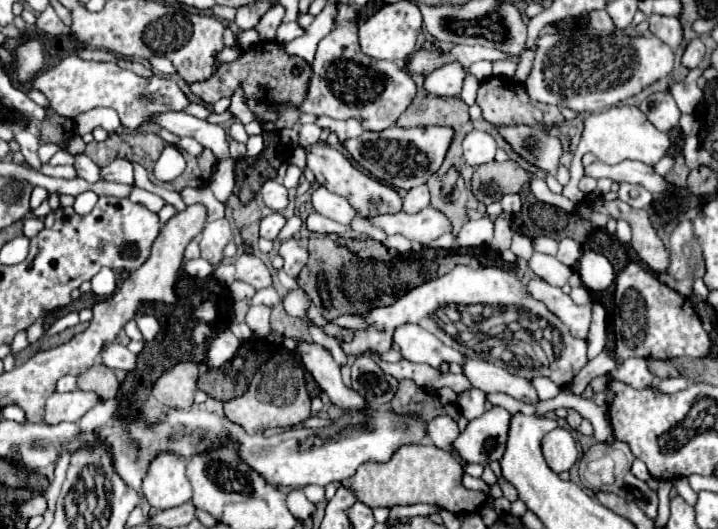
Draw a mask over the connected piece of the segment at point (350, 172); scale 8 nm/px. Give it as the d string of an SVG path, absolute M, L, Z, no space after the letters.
M309 144L309 146L305 146L305 150L307 150L307 168L315 174L317 182L331 188L333 192L345 196L349 200L349 204L353 206L353 210L357 212L357 216L373 218L375 214L397 214L401 210L403 200L395 188L385 186L383 182L357 170L351 164L351 160L345 154L341 154L339 150L329 148L329 146L321 146L321 144Z

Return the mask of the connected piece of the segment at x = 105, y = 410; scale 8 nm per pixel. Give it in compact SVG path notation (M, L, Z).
M99 400L97 406L93 410L89 410L79 420L79 432L81 434L87 434L91 430L97 430L105 422L109 422L109 418L113 416L113 412L115 412L115 400Z

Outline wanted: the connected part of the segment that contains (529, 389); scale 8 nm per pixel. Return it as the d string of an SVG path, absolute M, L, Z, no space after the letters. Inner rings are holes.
M467 358L465 366L463 366L463 374L469 378L469 382L475 388L479 388L487 394L503 392L503 394L509 394L511 398L527 402L527 404L539 402L537 392L529 380L513 376L505 368L499 368L491 362L485 362L479 358Z

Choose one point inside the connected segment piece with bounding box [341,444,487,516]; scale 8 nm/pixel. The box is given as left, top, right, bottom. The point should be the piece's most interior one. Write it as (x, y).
(415, 474)

